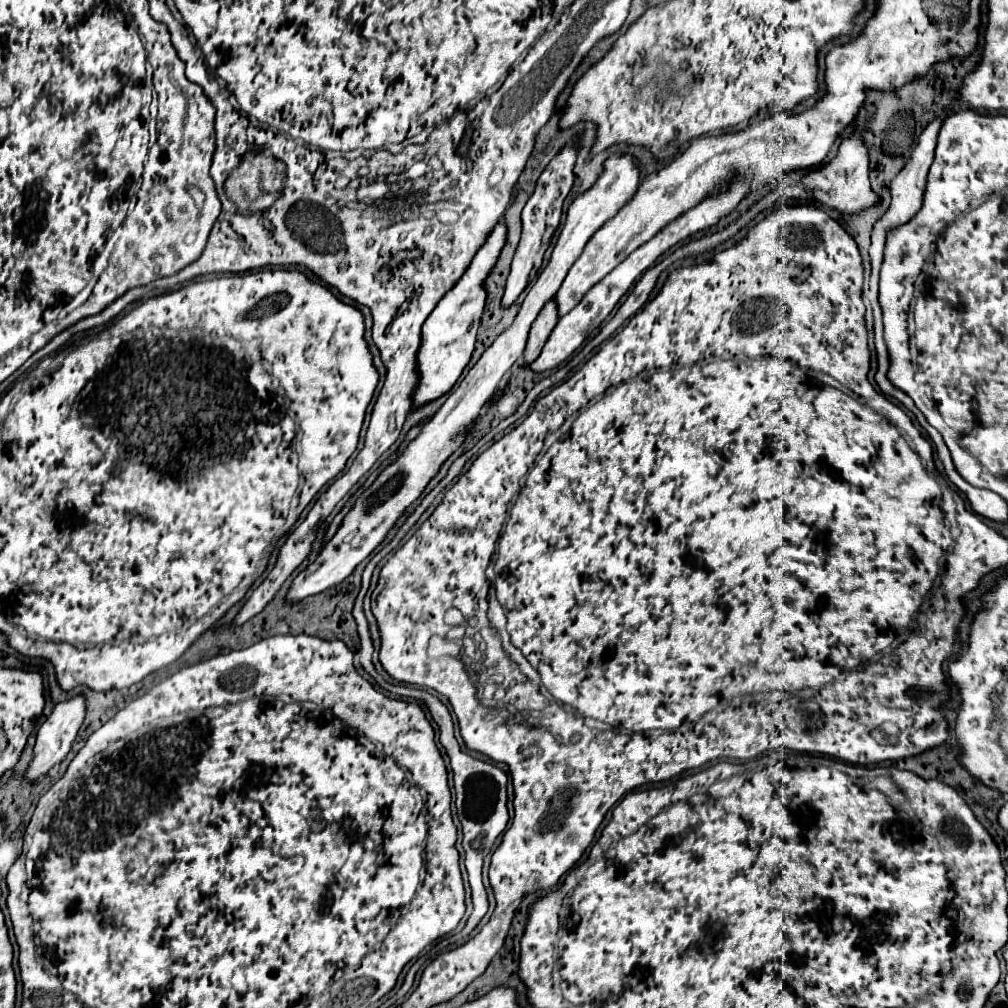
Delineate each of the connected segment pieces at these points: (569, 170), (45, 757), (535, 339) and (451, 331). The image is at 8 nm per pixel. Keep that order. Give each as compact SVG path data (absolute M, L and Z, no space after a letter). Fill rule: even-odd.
M571 142L567 146L563 146L557 156L547 164L547 168L543 170L543 174L537 180L535 192L531 194L529 202L523 208L523 234L521 234L521 242L517 246L513 264L511 264L511 274L507 280L507 288L505 288L505 296L503 296L503 306L511 306L517 296L527 288L527 284L537 276L541 264L543 264L543 254L551 242L551 236L555 234L559 220L561 220L561 208L563 208L563 200L567 198L575 174L573 174L573 166L577 160L577 152L579 152L579 142Z
M77 694L67 702L55 704L51 716L43 722L35 742L35 756L27 770L27 778L35 782L59 764L71 750L71 744L85 718L85 696Z
M549 300L549 304L545 304L545 308L539 312L537 320L531 326L529 332L529 340L527 340L527 348L525 348L525 366L529 366L541 352L545 340L549 338L551 330L555 328L559 316L557 316L557 304L553 304L553 300Z
M499 220L495 224L495 228L491 230L491 234L487 236L481 250L477 252L477 256L473 256L473 260L471 260L469 268L463 272L461 280L457 280L457 284L439 300L439 304L435 306L435 310L429 314L427 322L423 324L423 340L421 340L421 348L419 348L421 382L413 394L415 408L449 392L453 388L453 384L457 382L457 378L461 376L463 368L467 366L467 362L473 354L473 348L475 348L479 320L481 320L481 314L483 314L483 308L487 302L487 292L483 288L483 282L495 268L503 246L505 246L505 222Z

